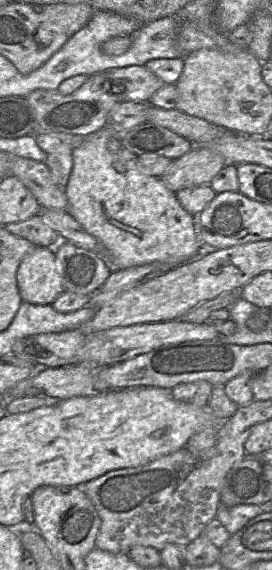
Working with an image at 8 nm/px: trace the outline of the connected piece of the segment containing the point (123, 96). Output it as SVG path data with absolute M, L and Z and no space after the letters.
M144 65L112 68L101 72L111 81L111 94L117 102L149 102L165 83Z

